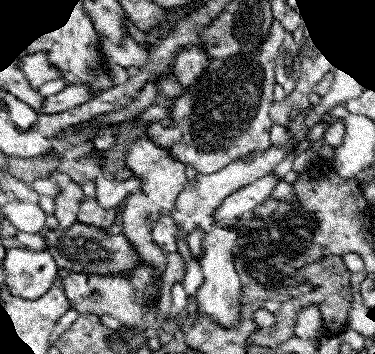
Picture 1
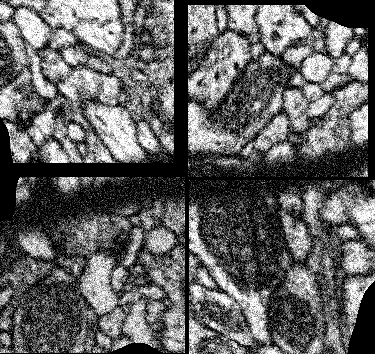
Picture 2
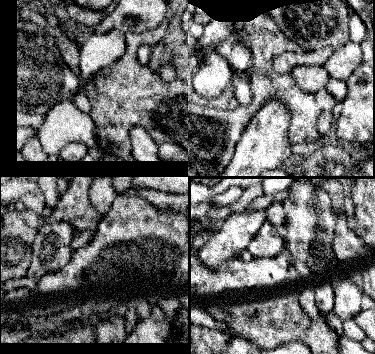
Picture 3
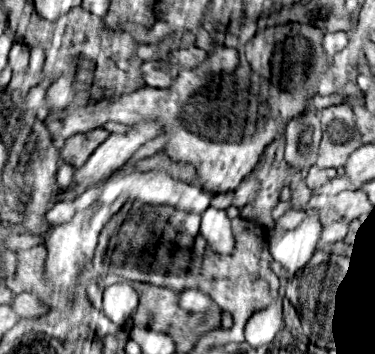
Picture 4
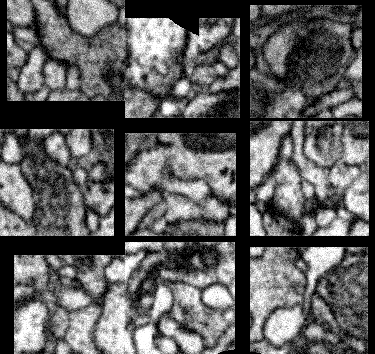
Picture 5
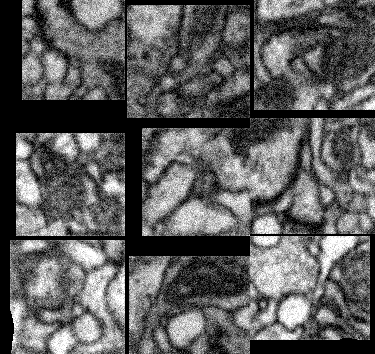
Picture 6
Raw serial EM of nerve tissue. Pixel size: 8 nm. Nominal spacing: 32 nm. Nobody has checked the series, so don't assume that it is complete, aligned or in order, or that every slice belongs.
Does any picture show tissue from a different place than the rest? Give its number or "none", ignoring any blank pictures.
none

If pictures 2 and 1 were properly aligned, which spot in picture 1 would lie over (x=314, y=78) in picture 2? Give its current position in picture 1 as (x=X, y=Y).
(x=39, y=214)

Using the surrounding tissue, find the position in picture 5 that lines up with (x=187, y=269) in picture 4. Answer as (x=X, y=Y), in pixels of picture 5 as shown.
(x=213, y=267)

